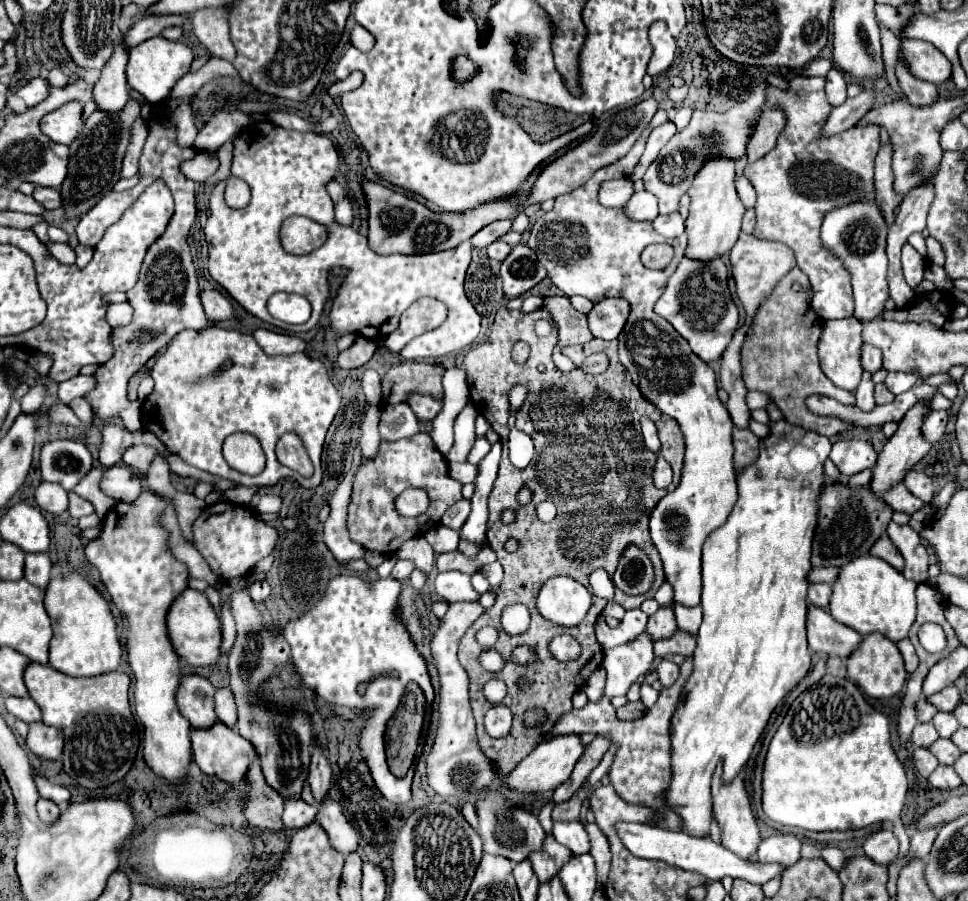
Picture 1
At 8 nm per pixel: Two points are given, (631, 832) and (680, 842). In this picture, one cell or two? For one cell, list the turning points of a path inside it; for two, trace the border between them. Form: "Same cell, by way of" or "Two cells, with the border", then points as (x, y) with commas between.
Same cell, by way of (656, 838)

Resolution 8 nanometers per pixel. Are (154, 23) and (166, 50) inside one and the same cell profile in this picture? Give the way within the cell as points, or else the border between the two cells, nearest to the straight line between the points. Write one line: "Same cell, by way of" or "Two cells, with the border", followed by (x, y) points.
Two cells, with the border (129, 50), (132, 50), (134, 47), (140, 45), (140, 43), (143, 43), (144, 41), (151, 39), (152, 37), (161, 36)

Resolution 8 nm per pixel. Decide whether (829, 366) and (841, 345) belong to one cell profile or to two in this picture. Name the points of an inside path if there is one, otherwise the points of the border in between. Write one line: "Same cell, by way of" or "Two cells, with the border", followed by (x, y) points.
Same cell, by way of (833, 354)

